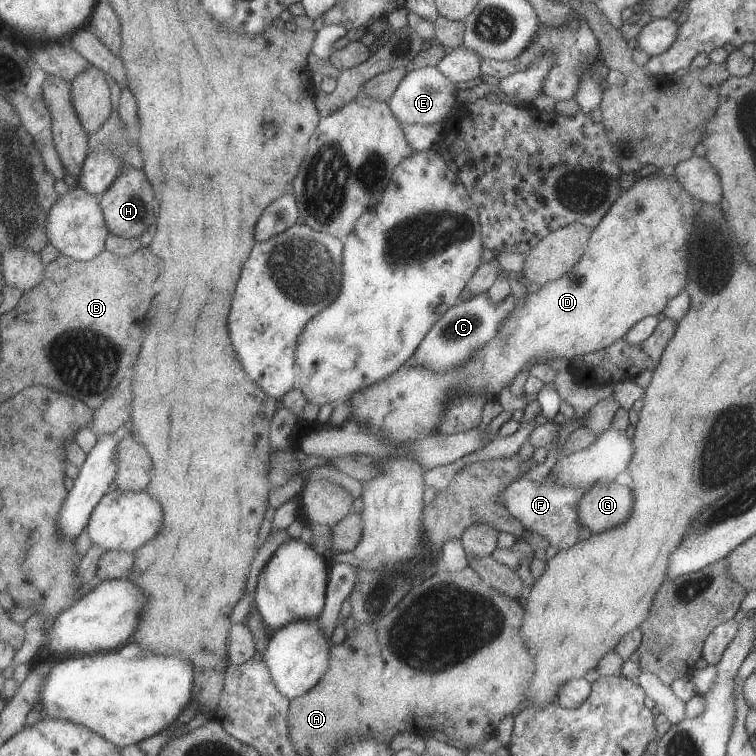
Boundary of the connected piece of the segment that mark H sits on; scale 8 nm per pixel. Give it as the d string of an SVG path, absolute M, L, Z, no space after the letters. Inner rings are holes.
M125 165L123 172L119 174L119 178L115 180L113 186L107 193L103 195L100 201L106 218L107 227L110 233L125 238L141 238L153 224L155 224L155 192L153 192L153 184L147 180L147 174L144 170L137 170L133 166Z

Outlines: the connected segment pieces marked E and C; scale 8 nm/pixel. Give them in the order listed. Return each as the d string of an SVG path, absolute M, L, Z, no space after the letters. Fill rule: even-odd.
M426 67L409 72L388 104L402 124L445 124L451 107L457 104L457 91L457 86L441 70Z
M483 292L483 294L477 294L475 298L471 298L467 302L460 302L458 305L453 306L435 322L435 326L427 334L427 338L423 340L423 343L411 359L411 366L423 366L423 368L435 370L435 372L449 372L449 370L459 368L485 342L489 342L497 334L501 322L513 310L514 302L515 300L511 296L507 296L503 302L491 304L489 296Z

